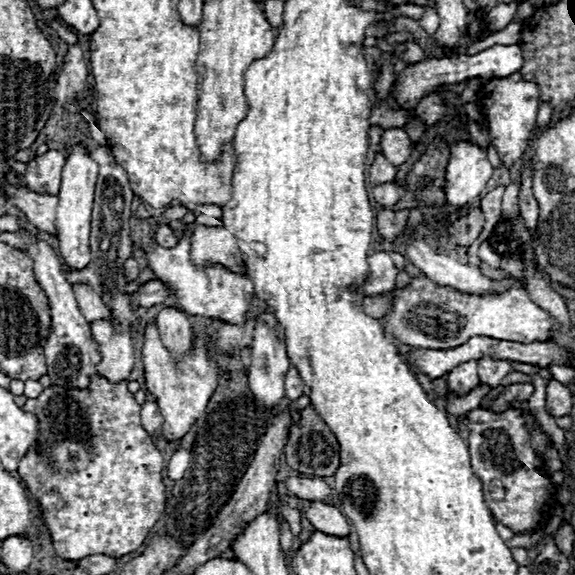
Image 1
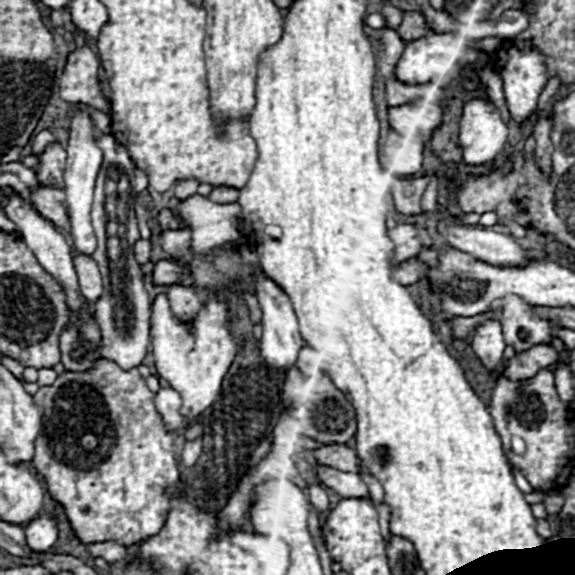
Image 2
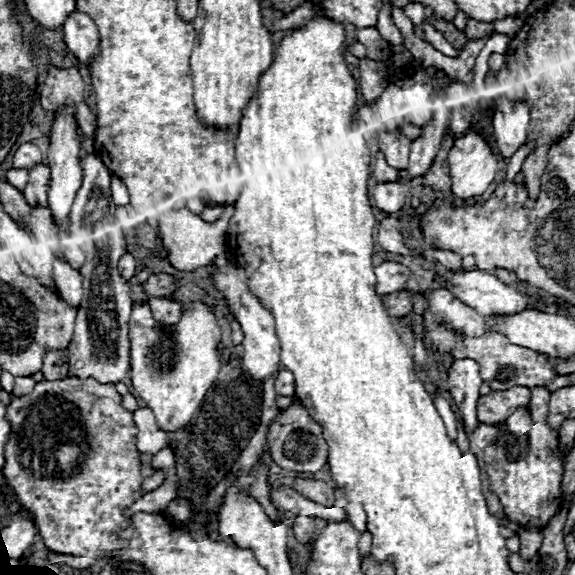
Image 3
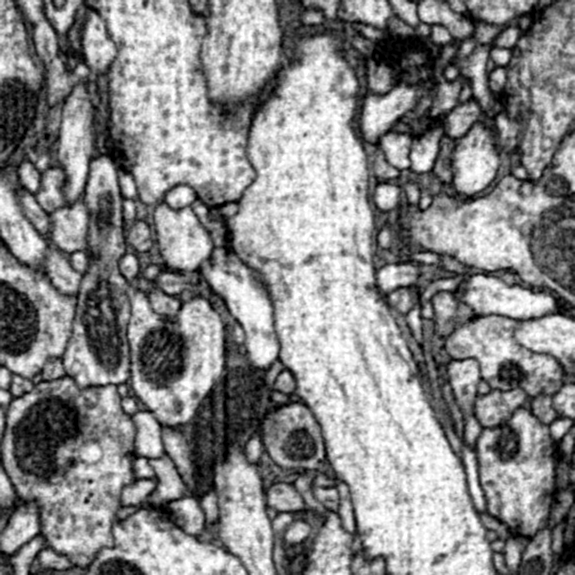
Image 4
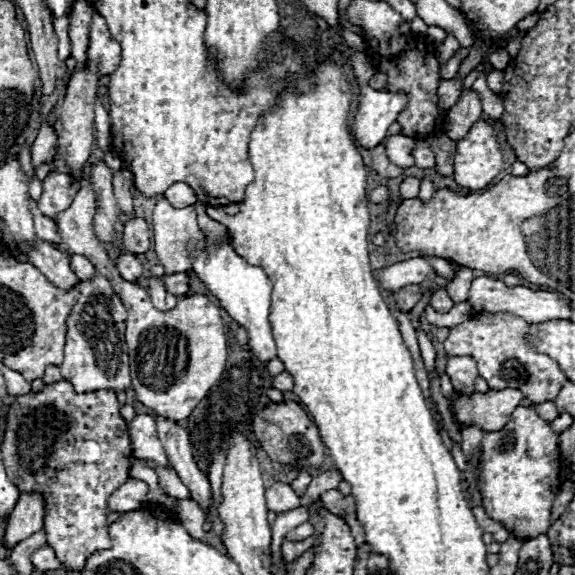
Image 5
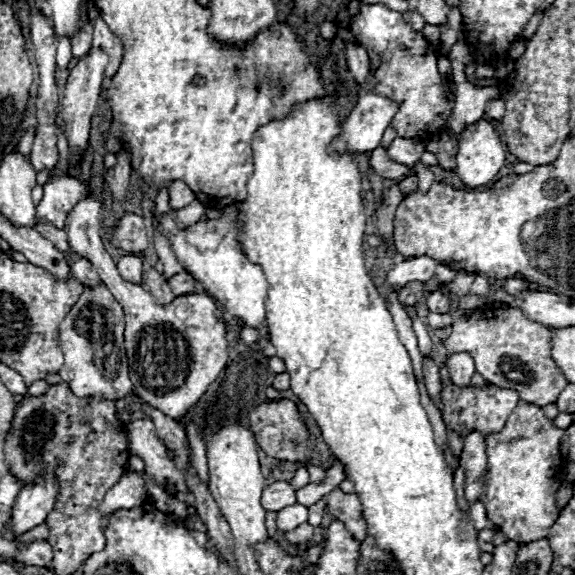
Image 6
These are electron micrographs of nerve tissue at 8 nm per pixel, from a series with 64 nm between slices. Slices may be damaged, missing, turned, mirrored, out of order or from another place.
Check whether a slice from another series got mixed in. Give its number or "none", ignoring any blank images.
none

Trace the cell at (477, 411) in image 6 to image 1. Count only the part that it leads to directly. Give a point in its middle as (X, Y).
(521, 392)

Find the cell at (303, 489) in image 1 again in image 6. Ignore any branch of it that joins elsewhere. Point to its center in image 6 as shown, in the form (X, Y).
(347, 508)

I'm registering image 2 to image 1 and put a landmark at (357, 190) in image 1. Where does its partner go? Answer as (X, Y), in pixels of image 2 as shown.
(372, 168)

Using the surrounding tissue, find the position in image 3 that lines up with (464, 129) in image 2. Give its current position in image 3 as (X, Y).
(453, 167)

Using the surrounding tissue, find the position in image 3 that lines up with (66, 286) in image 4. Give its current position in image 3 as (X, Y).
(65, 287)

